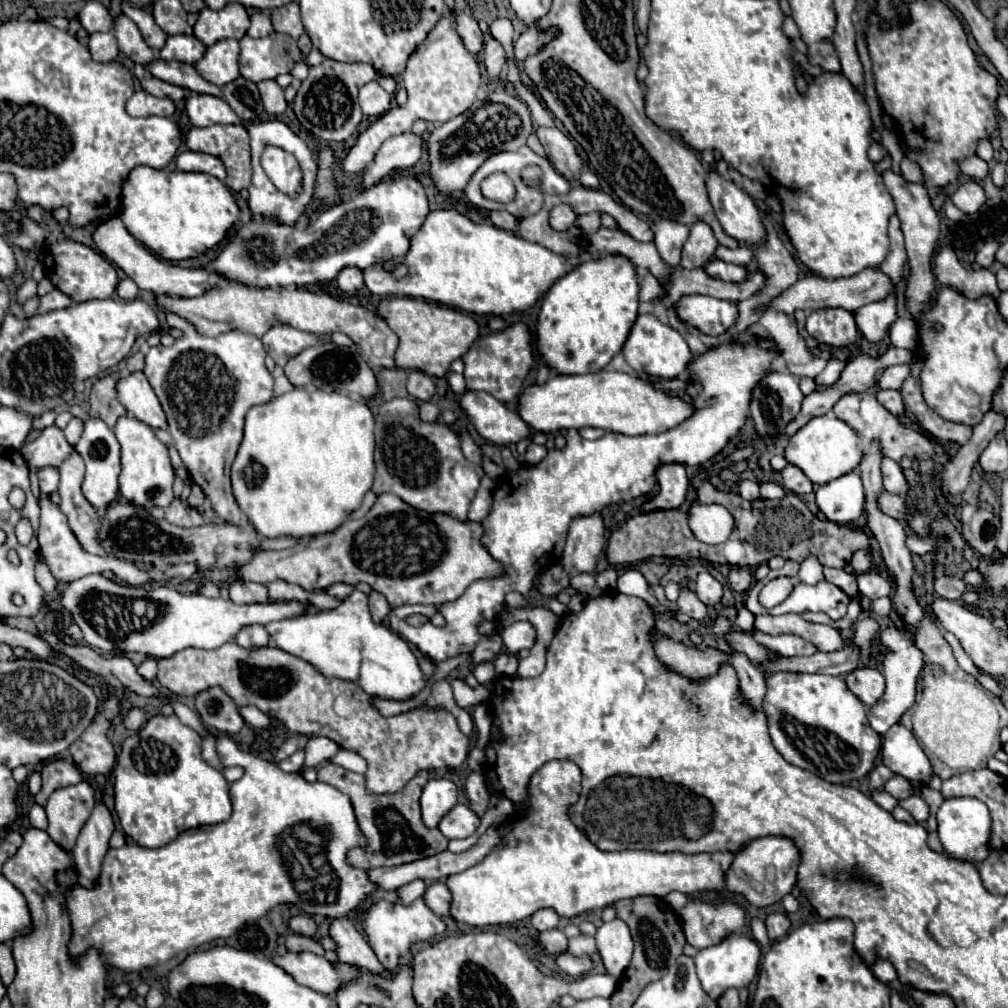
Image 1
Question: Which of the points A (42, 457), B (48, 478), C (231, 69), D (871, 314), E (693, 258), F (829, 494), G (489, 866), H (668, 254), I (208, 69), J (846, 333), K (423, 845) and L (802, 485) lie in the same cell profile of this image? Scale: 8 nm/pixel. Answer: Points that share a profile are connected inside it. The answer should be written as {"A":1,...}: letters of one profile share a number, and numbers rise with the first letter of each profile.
{"A":1,"B":2,"C":3,"D":4,"E":5,"F":6,"G":7,"H":8,"I":3,"J":9,"K":10,"L":11}

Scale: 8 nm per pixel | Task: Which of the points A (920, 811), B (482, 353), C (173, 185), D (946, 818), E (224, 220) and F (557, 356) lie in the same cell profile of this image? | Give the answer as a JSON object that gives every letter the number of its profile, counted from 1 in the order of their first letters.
{"A":1,"B":2,"C":3,"D":4,"E":3,"F":5}

